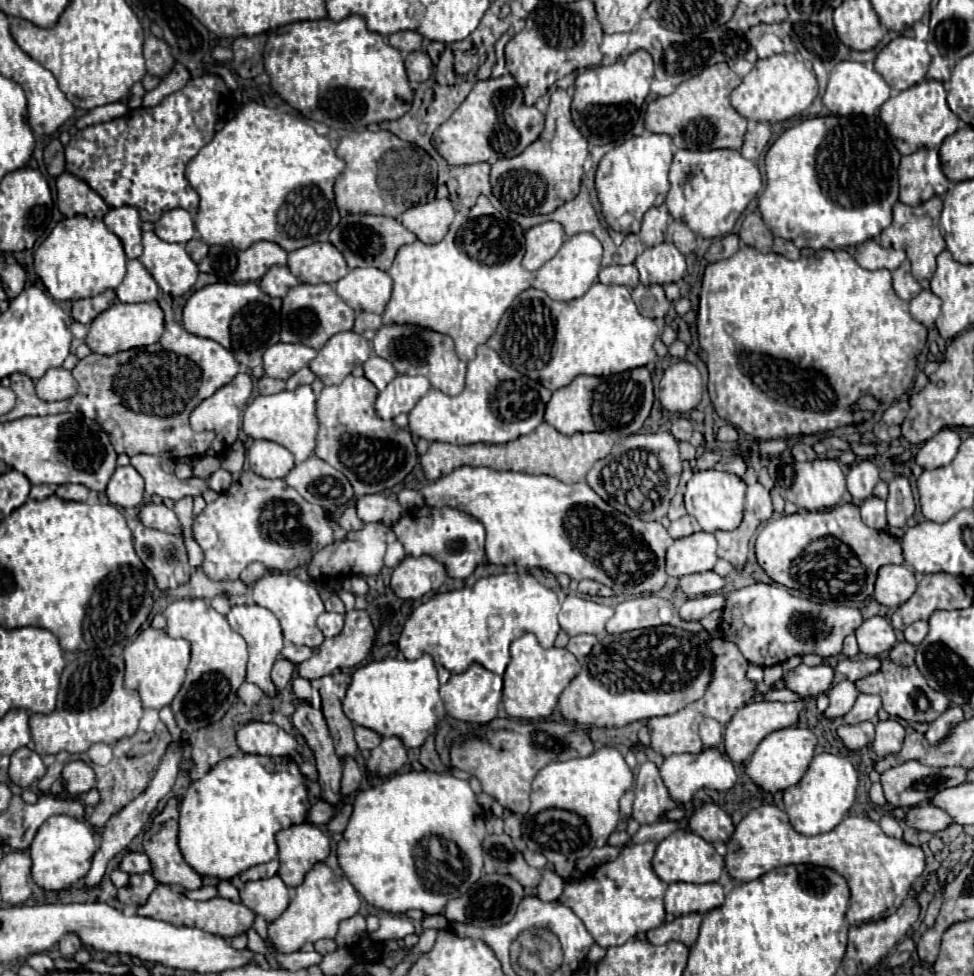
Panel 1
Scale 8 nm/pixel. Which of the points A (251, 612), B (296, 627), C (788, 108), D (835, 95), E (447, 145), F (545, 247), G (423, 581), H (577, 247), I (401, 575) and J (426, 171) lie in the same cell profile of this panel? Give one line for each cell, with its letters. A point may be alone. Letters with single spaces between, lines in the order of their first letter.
A
B
C
D
E
F
G I
H
J

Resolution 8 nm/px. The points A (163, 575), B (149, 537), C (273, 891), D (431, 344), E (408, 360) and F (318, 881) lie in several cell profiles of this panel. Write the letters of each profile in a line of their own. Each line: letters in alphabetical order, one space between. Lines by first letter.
A B
C
D E
F

